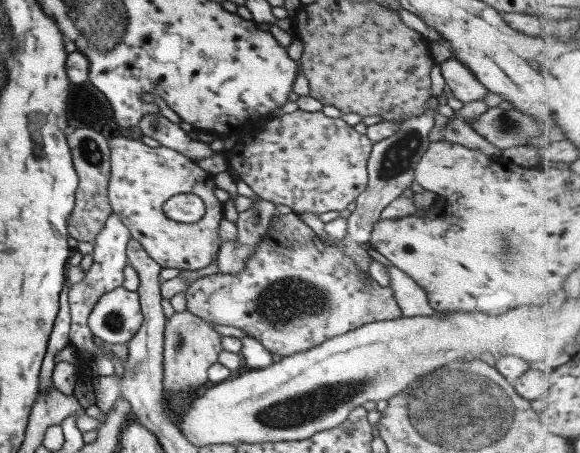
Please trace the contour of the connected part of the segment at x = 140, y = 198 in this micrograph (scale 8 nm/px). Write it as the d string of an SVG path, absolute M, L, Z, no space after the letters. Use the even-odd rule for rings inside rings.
M116 137L109 139L108 147L111 161L108 180L110 207L148 255L162 268L170 269L198 271L214 263L222 243L219 225L224 219L223 203L215 195L215 175L202 170L193 159L178 151L161 146L152 149L141 139ZM180 193L193 193L204 201L206 212L200 221L180 223L164 215L164 203Z

